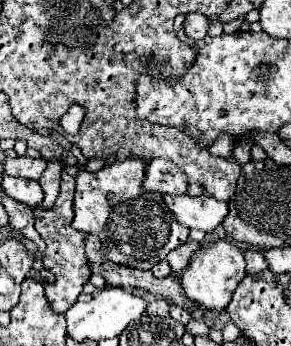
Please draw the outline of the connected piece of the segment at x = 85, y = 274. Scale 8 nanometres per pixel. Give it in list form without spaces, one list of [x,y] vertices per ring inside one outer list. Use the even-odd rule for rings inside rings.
[[[66,171],[62,173],[62,185],[60,185],[60,195],[54,203],[54,207],[50,211],[41,211],[35,209],[34,216],[36,219],[35,229],[40,233],[40,237],[46,241],[46,251],[42,257],[42,263],[48,271],[52,271],[56,275],[54,283],[46,283],[46,297],[52,305],[54,311],[64,313],[68,307],[72,307],[76,303],[76,297],[82,291],[82,285],[88,281],[90,277],[90,269],[88,269],[88,259],[84,255],[84,233],[76,231],[70,223],[74,217],[72,211],[72,199],[74,199],[74,187],[76,187],[76,179],[72,175],[68,175]]]

